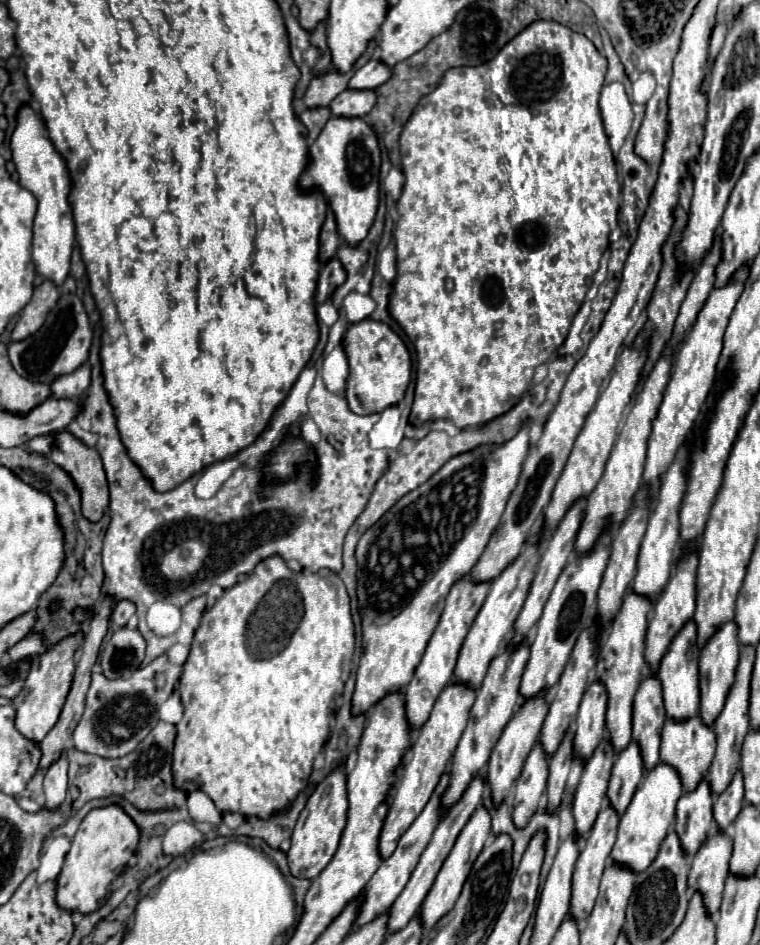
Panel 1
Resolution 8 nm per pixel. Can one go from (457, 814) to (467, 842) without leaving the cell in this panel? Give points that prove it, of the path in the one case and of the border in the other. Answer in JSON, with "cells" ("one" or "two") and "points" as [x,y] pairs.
{"cells":"two","points":[[422,908],[423,902],[433,882],[436,880],[437,874],[441,871],[449,852],[453,849],[461,830],[463,830],[469,818],[480,805]]}

